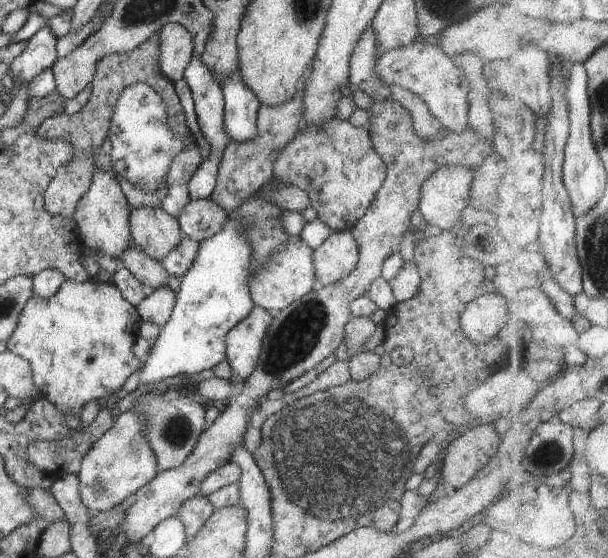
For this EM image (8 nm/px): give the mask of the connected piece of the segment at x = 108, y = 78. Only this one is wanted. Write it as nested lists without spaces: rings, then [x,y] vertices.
[[[160,30],[156,31],[148,41],[141,43],[136,49],[102,57],[96,63],[96,71],[92,75],[90,98],[81,111],[72,115],[53,115],[40,123],[36,129],[36,133],[42,139],[64,139],[72,145],[72,151],[74,151],[70,163],[56,171],[56,175],[45,191],[44,207],[50,215],[62,215],[62,217],[73,219],[76,204],[82,199],[92,183],[92,177],[94,177],[94,171],[97,168],[93,157],[101,153],[102,143],[104,143],[104,139],[107,139],[110,120],[114,115],[112,110],[116,107],[116,102],[120,99],[120,94],[126,85],[133,81],[145,81],[164,100],[169,115],[173,118],[173,124],[181,132],[187,130],[185,121],[182,119],[183,110],[180,99],[174,90],[174,82],[170,81],[161,70],[160,45],[158,43],[160,43]]]

